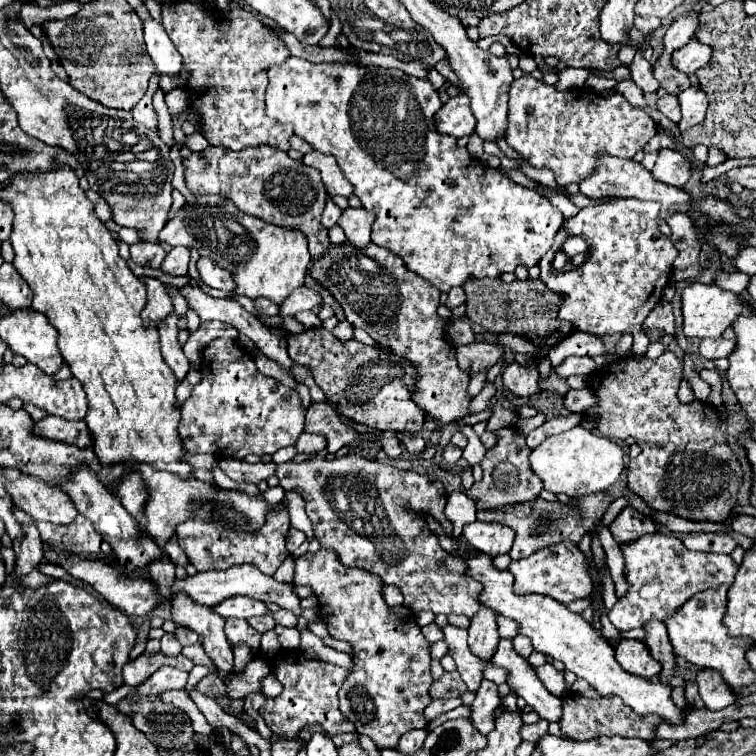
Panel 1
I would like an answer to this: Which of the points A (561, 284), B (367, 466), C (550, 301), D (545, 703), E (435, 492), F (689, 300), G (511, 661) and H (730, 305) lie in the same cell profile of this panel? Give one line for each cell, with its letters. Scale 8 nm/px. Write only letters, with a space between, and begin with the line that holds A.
A
B E
C
D G
F H

